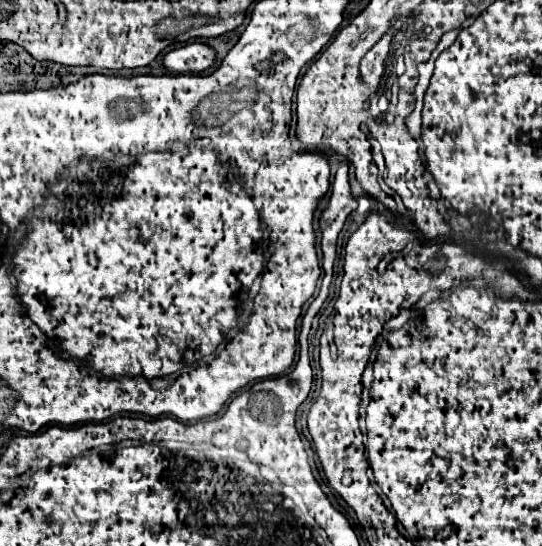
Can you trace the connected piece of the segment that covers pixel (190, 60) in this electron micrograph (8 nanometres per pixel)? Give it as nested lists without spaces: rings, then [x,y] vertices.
[[[189,43],[165,55],[163,65],[175,73],[203,73],[215,65],[217,53],[205,43]]]

